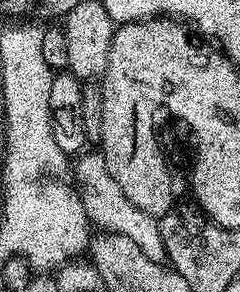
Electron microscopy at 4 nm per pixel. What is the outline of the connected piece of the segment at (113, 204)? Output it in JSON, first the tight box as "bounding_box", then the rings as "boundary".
{"bounding_box":[72,151,166,261],"boundary":[[[86,151],[73,162],[72,176],[74,187],[78,191],[78,197],[84,203],[84,211],[91,226],[102,231],[109,231],[116,235],[122,235],[124,239],[132,239],[144,255],[153,261],[166,261],[166,248],[162,238],[162,225],[152,215],[140,211],[120,191],[120,186],[116,184],[116,179],[112,179],[112,174],[108,172],[108,163],[104,163],[104,155],[101,151]]]}

